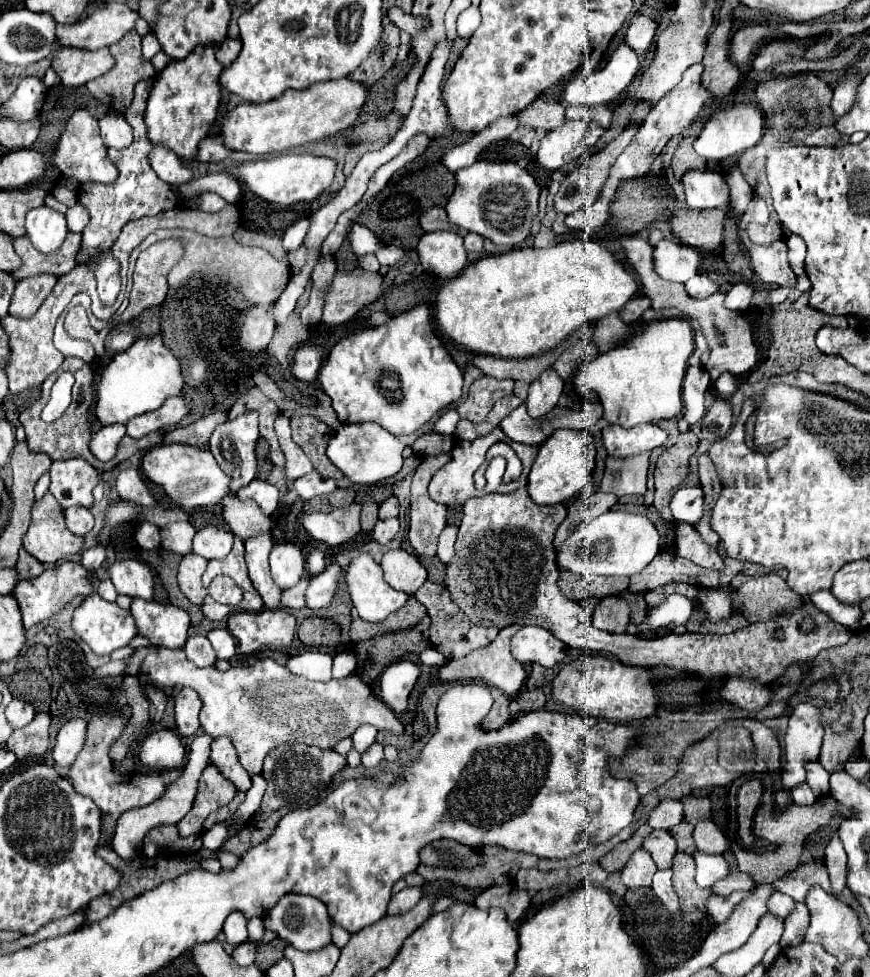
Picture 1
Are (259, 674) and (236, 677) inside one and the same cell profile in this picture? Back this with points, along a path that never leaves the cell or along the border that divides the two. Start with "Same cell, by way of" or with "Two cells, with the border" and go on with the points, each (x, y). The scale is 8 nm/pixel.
Same cell, by way of (248, 680)

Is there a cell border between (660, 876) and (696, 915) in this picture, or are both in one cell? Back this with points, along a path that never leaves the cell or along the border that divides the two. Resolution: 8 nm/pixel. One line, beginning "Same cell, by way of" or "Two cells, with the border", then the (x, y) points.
Two cells, with the border (672, 869), (672, 885), (674, 886), (675, 892), (677, 893), (680, 902), (680, 911)

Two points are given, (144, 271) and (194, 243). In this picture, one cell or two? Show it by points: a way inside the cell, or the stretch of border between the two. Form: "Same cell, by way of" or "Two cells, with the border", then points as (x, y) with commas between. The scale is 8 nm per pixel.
Two cells, with the border (135, 266), (141, 252), (150, 248), (159, 240), (170, 237), (182, 238), (184, 242), (184, 256), (168, 275), (168, 285), (170, 287)

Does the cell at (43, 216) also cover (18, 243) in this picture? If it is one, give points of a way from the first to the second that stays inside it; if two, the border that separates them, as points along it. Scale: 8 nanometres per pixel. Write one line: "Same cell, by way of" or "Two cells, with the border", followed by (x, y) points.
Two cells, with the border (25, 234), (31, 239), (32, 245), (39, 252), (51, 253), (61, 247), (68, 231)

